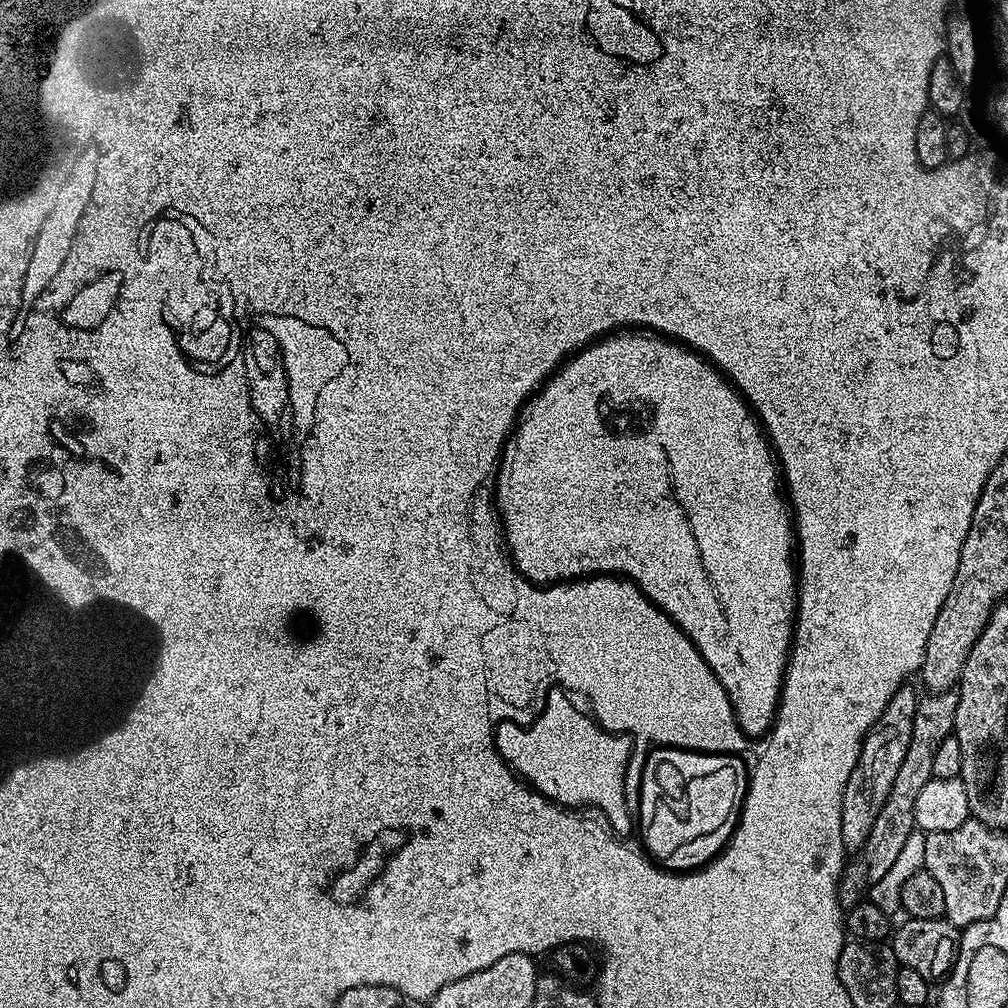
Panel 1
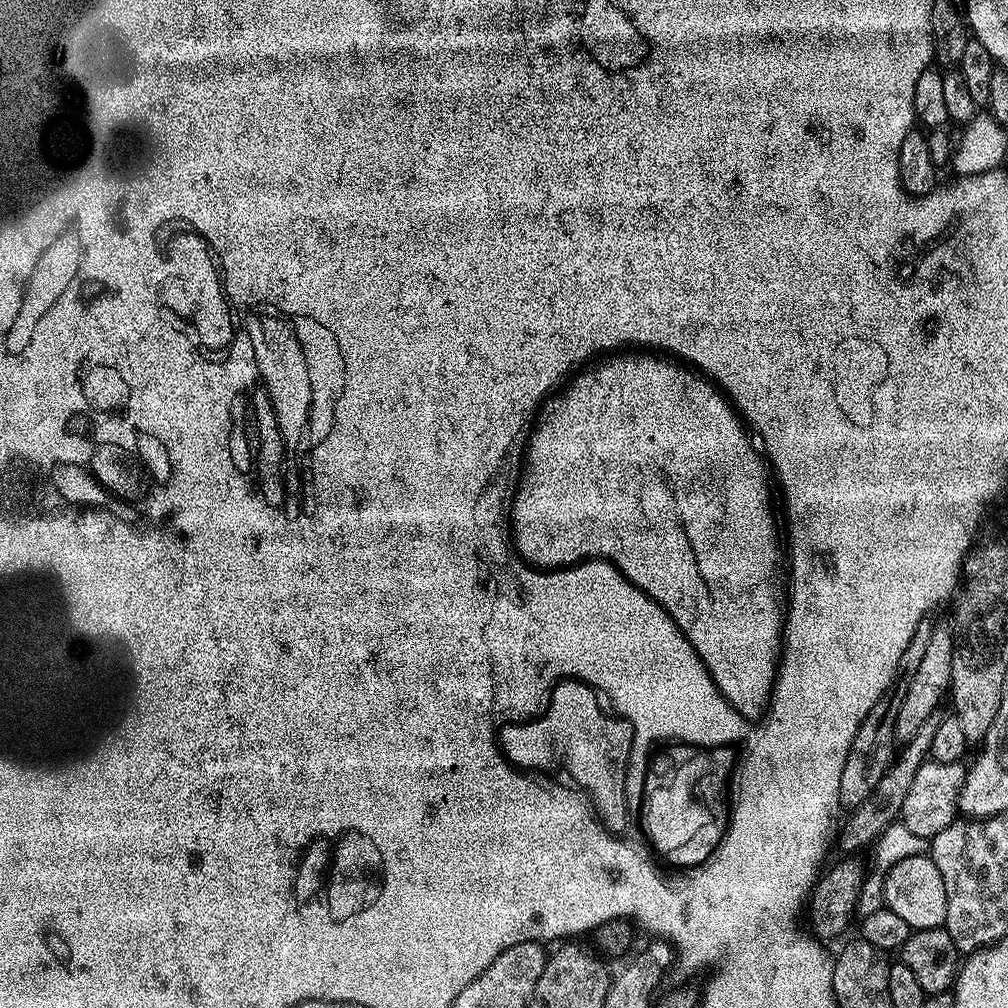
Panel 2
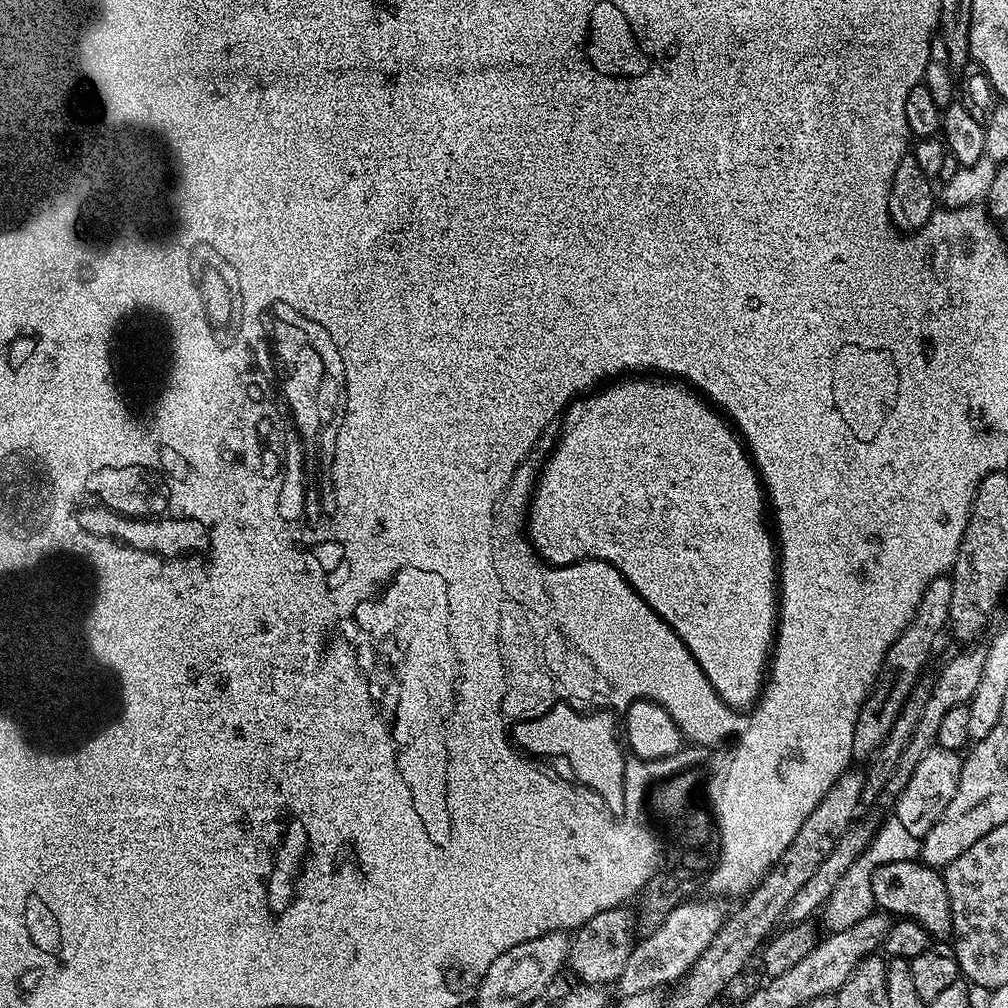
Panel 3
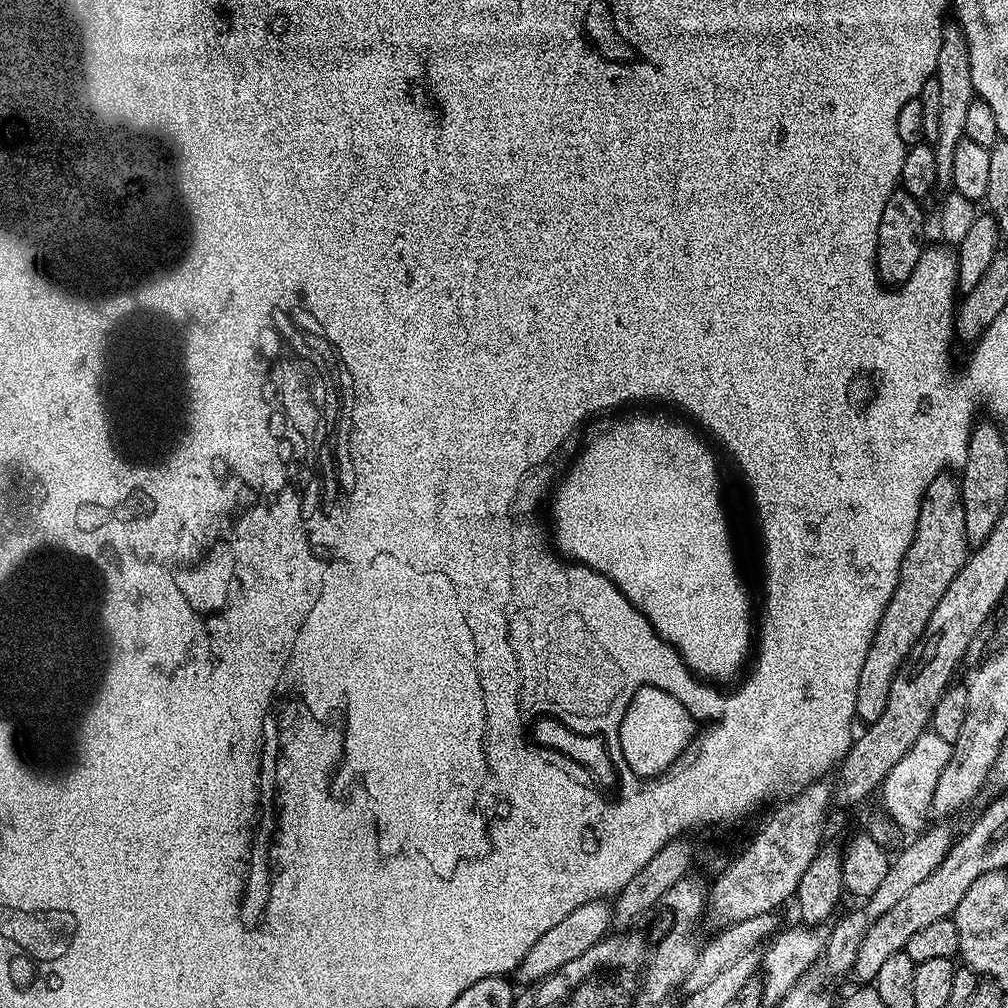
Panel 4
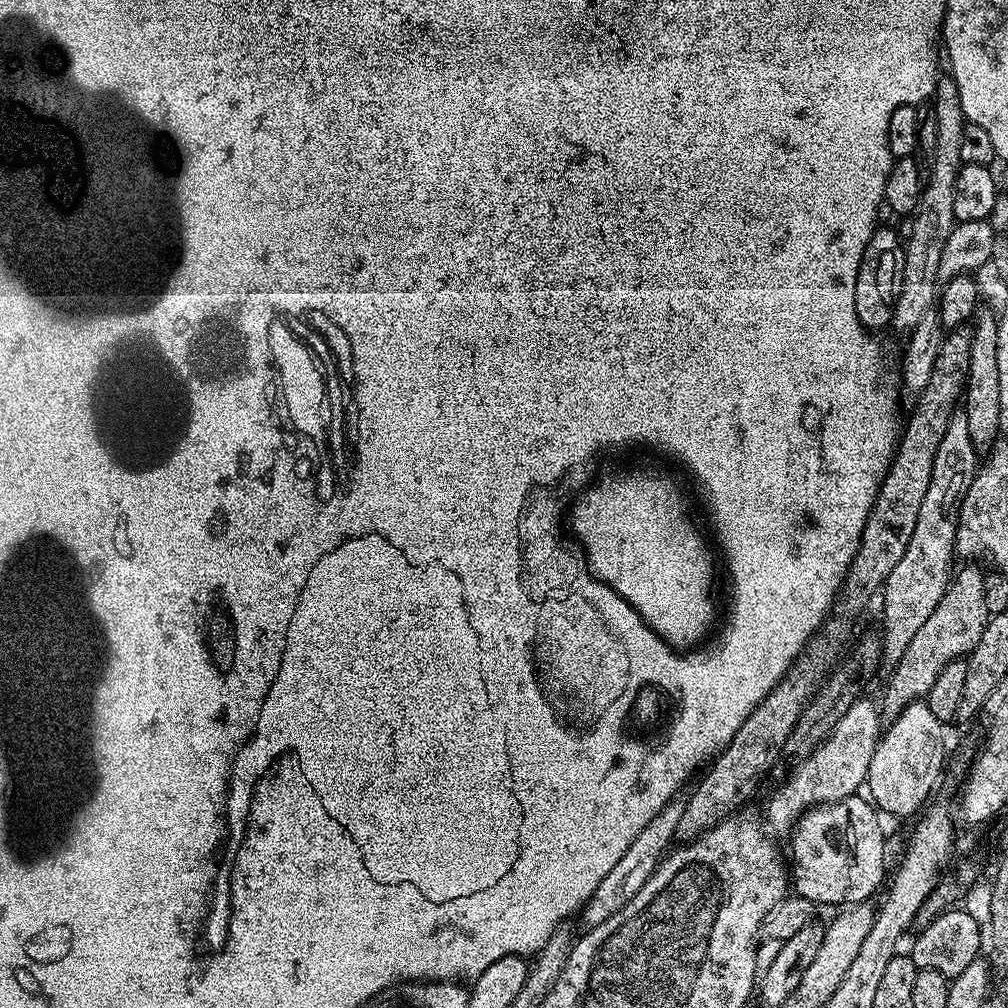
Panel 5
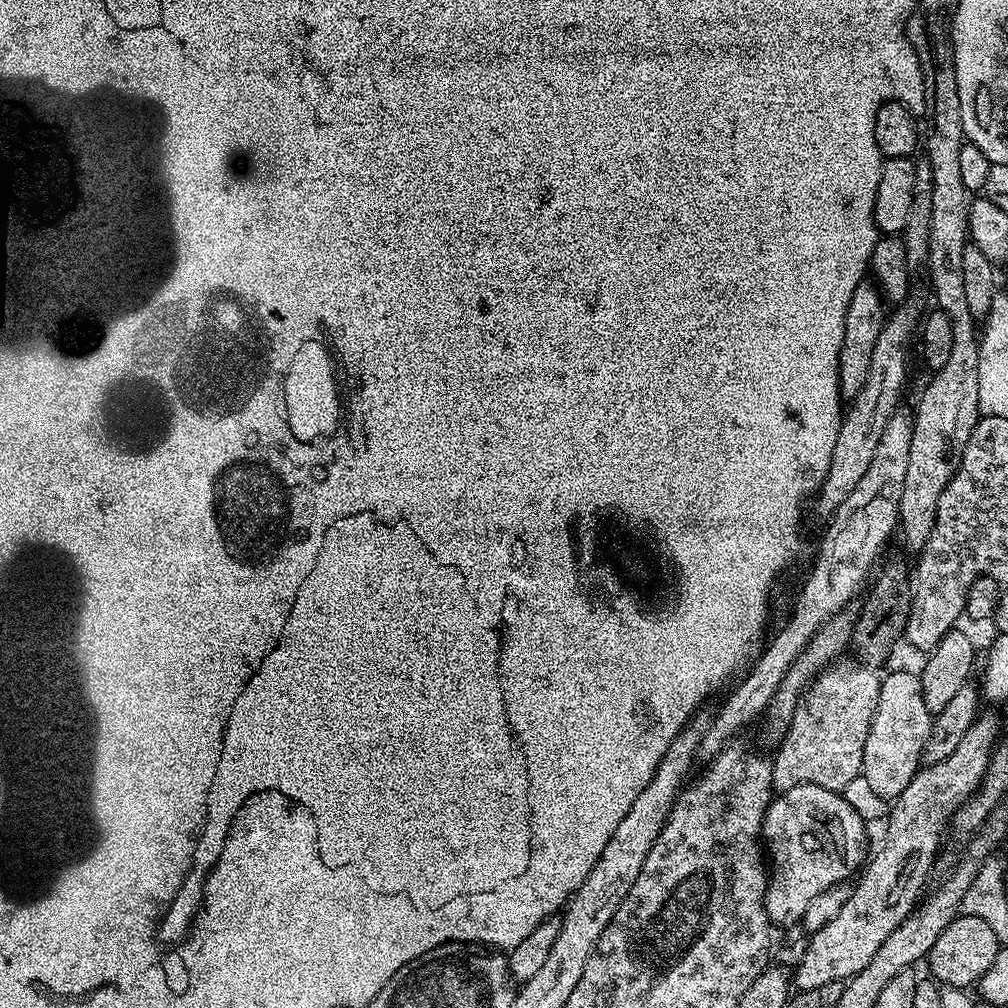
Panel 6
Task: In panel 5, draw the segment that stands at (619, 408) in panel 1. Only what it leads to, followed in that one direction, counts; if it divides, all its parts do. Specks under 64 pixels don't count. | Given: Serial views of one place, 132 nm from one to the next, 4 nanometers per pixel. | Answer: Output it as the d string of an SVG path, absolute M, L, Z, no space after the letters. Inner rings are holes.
M624 472L621 476L598 480L587 490L581 491L570 508L572 532L580 539L579 547L592 575L611 588L620 584L636 584L631 599L637 605L644 604L642 615L645 622L665 644L676 646L679 640L693 640L696 643L693 645L703 645L700 643L716 616L716 600L712 597L716 568L712 565L707 542L700 537L699 530L688 517L683 490L676 485L674 477L663 476L660 472Z

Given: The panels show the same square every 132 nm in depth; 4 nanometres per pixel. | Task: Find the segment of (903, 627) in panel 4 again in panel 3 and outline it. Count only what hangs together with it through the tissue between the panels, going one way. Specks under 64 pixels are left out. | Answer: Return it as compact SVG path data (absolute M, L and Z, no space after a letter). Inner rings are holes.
M947 575L935 576L930 586L926 586L911 622L905 626L902 634L898 634L898 638L890 646L884 664L880 668L880 675L876 677L876 683L868 692L866 702L858 714L858 722L854 726L852 754L857 761L867 761L876 749L882 746L882 742L890 734L890 726L894 726L898 714L904 709L904 701L921 679L920 671L923 670L924 663L927 662L928 655L931 654L932 647L936 644L936 635L944 627L946 629L949 627L951 589L952 582Z

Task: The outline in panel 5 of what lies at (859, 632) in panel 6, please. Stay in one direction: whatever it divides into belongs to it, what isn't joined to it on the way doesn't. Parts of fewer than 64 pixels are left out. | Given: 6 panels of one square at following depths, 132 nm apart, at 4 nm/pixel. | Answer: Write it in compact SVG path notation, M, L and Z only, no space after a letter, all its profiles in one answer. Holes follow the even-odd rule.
M866 633L856 644L852 655L842 670L833 669L824 685L809 700L802 714L799 716L795 728L787 738L783 747L781 763L793 768L805 761L814 750L828 740L838 722L842 720L850 706L863 695L862 688L871 680L878 666L881 667L883 656L881 654L881 640L877 633Z

